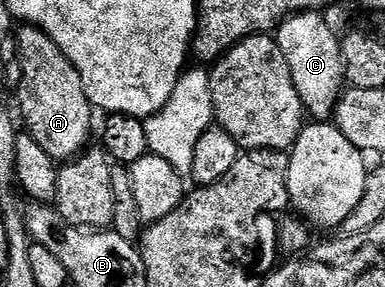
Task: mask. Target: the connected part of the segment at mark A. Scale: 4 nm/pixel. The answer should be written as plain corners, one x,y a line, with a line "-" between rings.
29,25
19,28
18,63
22,66
22,88
18,91
18,99
22,102
25,130
48,157
69,161
82,153
90,139
92,108
84,93
82,78
48,33

